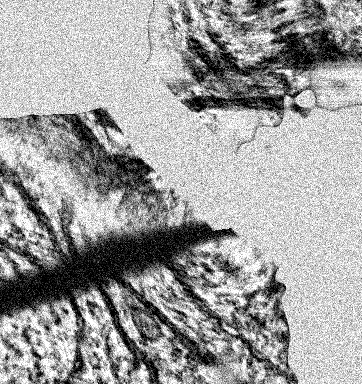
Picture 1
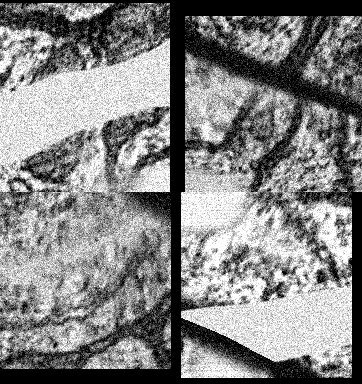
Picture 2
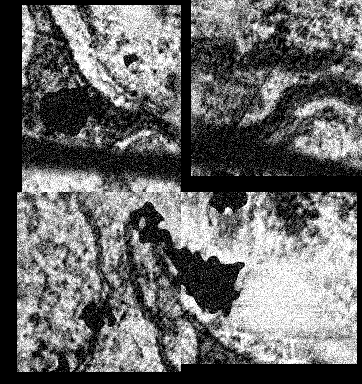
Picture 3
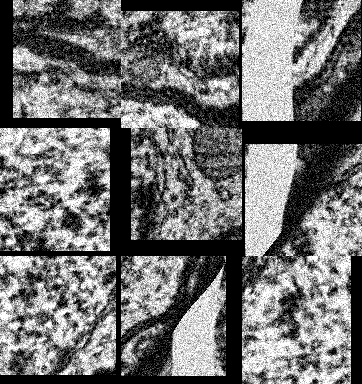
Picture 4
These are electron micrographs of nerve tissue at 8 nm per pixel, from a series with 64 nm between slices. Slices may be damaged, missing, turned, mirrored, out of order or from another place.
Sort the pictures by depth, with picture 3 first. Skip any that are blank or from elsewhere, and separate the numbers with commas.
3, 1, 4, 2

